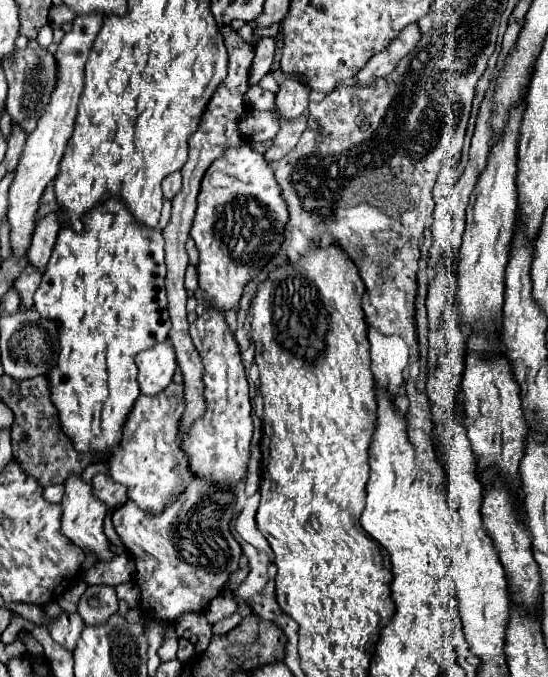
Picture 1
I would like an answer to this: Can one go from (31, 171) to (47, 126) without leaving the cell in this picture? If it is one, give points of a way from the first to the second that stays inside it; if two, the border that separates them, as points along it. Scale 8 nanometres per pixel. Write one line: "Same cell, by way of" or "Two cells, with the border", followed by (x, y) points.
Same cell, by way of (34, 171)

